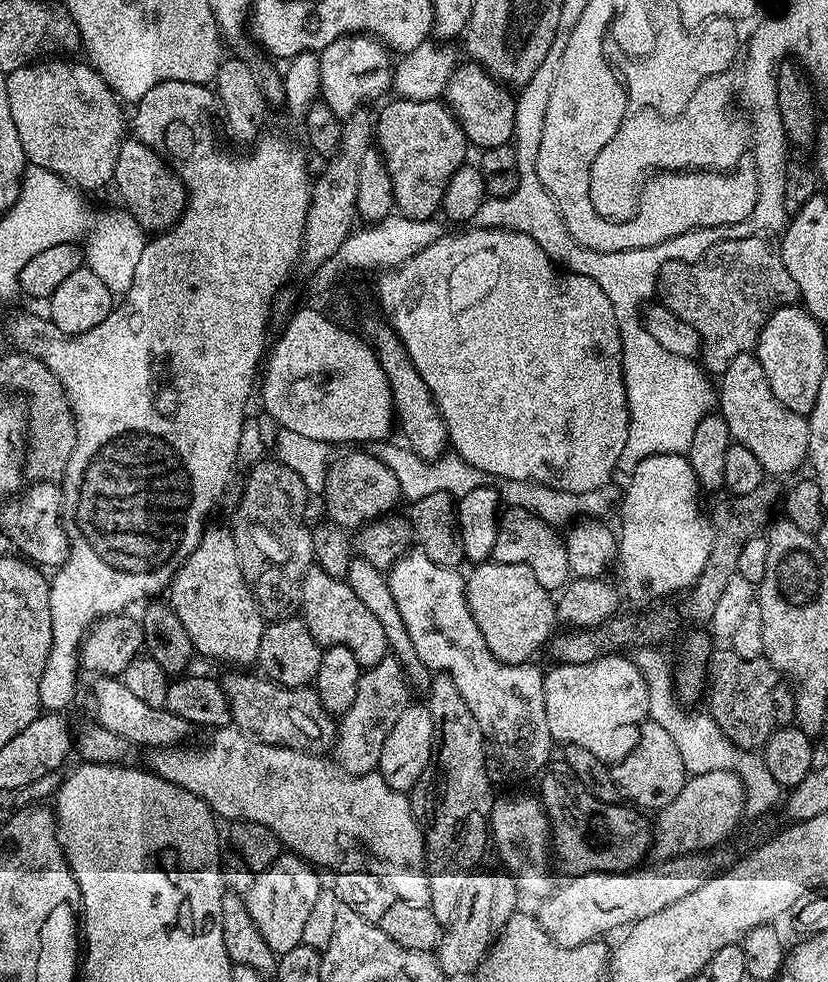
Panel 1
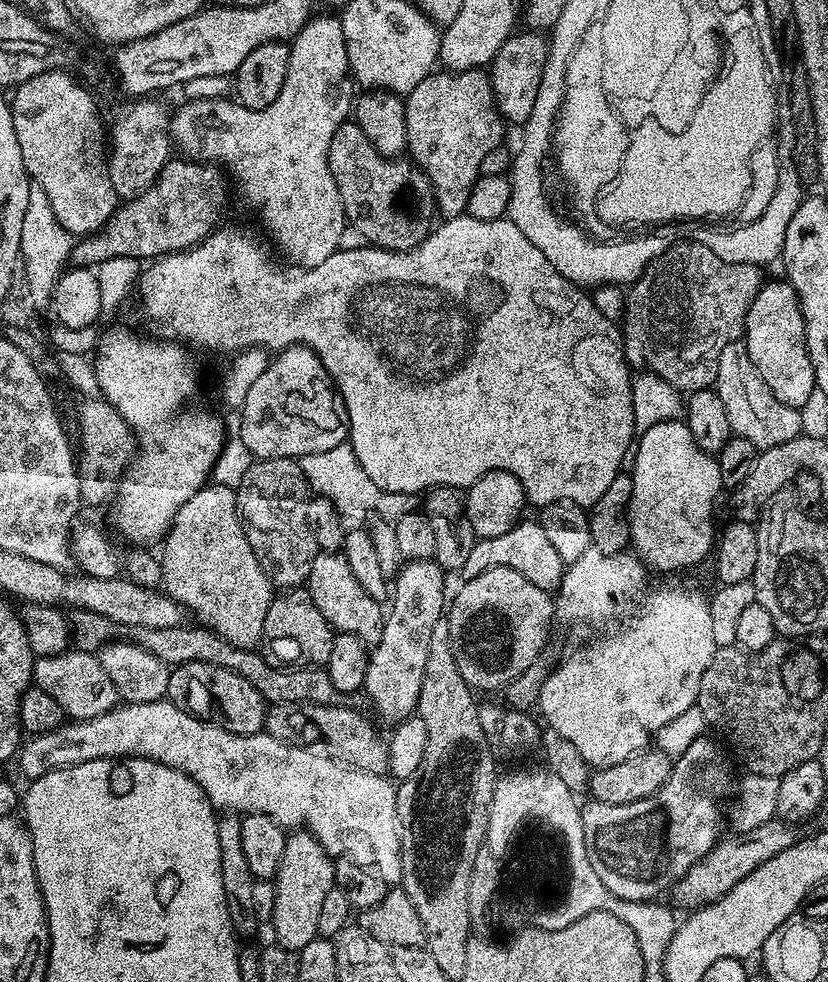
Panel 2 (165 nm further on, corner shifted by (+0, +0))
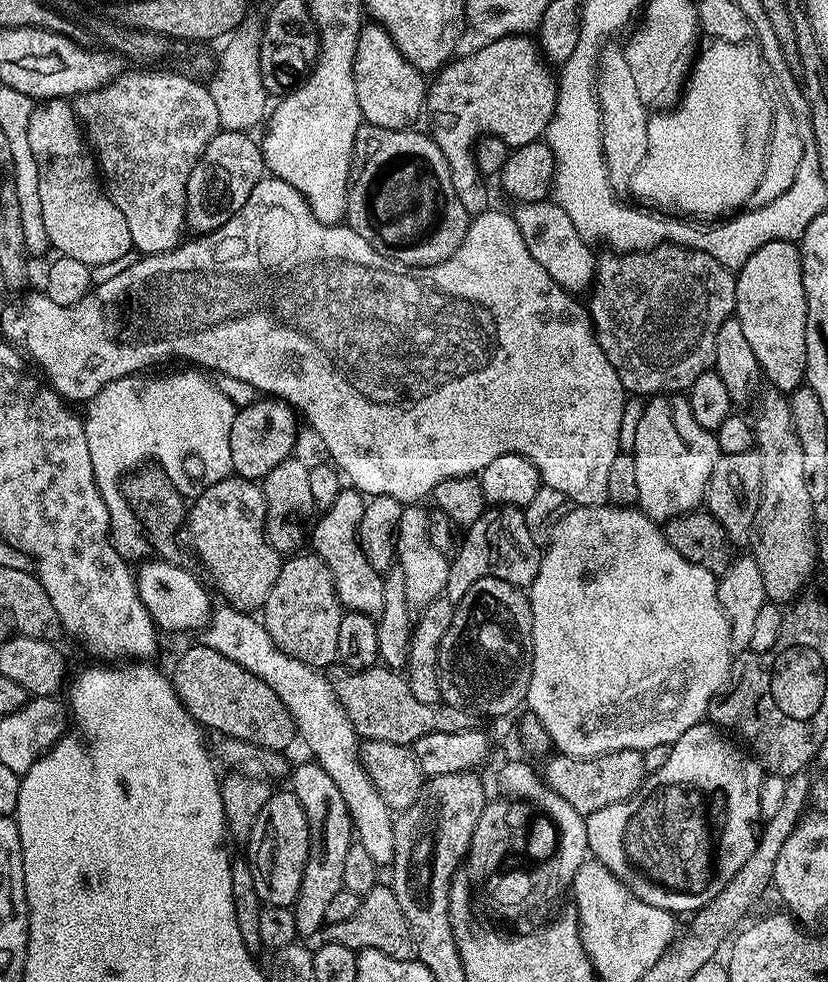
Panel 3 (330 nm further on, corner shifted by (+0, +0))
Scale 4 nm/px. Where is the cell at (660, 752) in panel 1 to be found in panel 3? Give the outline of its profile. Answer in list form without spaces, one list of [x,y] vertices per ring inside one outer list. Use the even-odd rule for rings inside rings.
[[[614,750],[601,756],[561,756],[552,754],[543,761],[542,779],[553,788],[574,810],[590,813],[614,806],[631,796],[643,786],[646,779],[644,753],[634,750]]]

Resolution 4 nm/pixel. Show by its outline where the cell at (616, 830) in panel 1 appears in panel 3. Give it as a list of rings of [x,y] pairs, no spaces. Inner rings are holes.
[[[711,722],[690,726],[669,747],[666,762],[647,773],[643,786],[629,800],[585,815],[589,853],[642,902],[673,914],[694,914],[718,898],[730,878],[742,870],[746,858],[754,854],[762,831],[762,782],[766,772],[755,755],[731,742],[736,743]]]

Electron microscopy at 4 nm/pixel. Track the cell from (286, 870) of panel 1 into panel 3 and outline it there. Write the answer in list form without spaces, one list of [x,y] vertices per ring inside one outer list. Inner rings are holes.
[[[315,762],[300,764],[292,772],[290,790],[302,802],[302,810],[308,823],[308,861],[302,874],[302,886],[294,905],[296,930],[301,937],[312,936],[325,927],[326,909],[334,894],[344,888],[342,873],[346,871],[346,853],[354,843],[354,829],[346,798],[335,784],[334,778]]]

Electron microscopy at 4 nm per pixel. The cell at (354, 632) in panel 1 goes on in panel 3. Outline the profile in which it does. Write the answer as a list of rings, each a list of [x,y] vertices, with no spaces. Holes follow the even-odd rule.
[[[351,486],[341,487],[338,498],[334,498],[334,506],[323,509],[319,513],[316,525],[310,528],[311,551],[326,562],[330,574],[334,578],[334,590],[338,594],[341,605],[349,612],[361,612],[367,616],[378,618],[382,614],[384,595],[381,572],[374,570],[362,552],[358,528],[362,522],[362,510],[366,503],[364,493]]]

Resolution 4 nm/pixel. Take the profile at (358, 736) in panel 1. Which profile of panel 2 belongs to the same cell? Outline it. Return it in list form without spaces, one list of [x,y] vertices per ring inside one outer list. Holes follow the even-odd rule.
[[[435,559],[409,560],[394,577],[382,642],[371,649],[362,689],[363,695],[368,695],[376,711],[375,719],[381,725],[398,725],[416,712],[418,694],[422,690],[422,674],[426,674],[426,654],[430,654],[430,634],[434,634],[434,626],[446,612],[444,579],[446,573]]]

